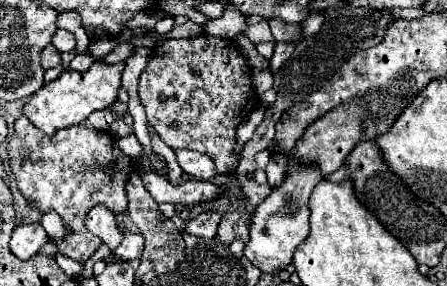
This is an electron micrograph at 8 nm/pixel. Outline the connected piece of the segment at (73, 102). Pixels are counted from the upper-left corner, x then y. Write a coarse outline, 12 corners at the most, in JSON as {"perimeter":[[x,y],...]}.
{"perimeter":[[126,62],[64,70],[24,106],[44,134],[116,102]]}

